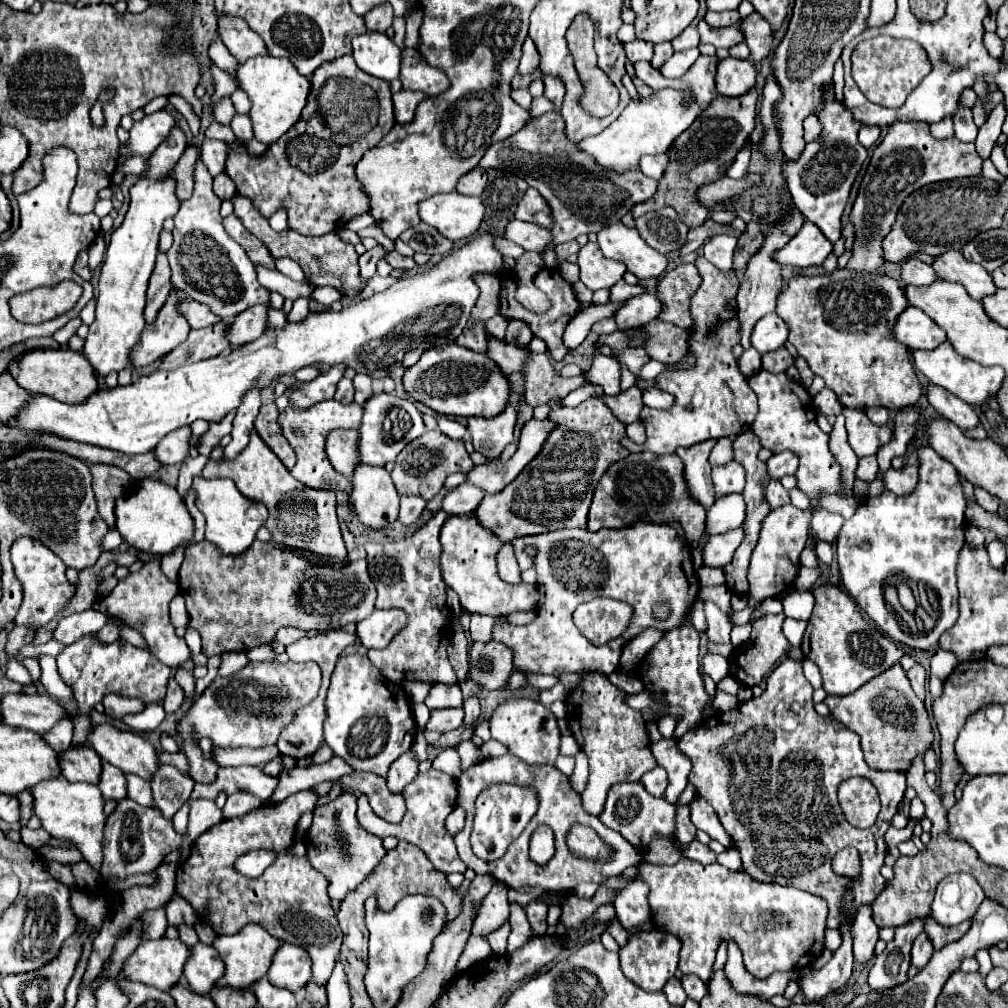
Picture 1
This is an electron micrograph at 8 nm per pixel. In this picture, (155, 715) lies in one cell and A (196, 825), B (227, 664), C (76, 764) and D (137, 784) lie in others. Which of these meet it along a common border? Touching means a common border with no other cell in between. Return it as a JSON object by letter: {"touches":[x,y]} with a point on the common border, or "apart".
{"A":"apart","B":"apart","C":"apart","D":"apart"}

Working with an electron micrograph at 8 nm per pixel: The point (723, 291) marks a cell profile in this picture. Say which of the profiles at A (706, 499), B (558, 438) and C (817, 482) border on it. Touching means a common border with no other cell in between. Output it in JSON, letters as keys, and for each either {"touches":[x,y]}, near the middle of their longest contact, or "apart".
{"A":{"touches":[694,444]},"B":{"touches":[625,446]},"C":{"touches":[757,401]}}

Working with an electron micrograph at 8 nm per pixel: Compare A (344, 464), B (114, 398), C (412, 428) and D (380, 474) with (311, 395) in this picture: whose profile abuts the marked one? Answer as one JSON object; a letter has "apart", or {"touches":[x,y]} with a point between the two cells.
{"A":"apart","B":{"touches":[338,363]},"C":"apart","D":"apart"}

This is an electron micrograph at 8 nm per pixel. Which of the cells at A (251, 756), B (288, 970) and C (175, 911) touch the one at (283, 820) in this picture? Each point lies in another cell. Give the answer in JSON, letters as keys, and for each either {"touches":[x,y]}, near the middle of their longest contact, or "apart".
{"A":"apart","B":{"touches":[306,952]},"C":{"touches":[189,903]}}

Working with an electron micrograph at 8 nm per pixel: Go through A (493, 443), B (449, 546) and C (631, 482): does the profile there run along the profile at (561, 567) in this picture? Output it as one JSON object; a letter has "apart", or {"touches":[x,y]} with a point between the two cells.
{"A":"apart","B":{"touches":[538,597]},"C":{"touches":[626,526]}}

